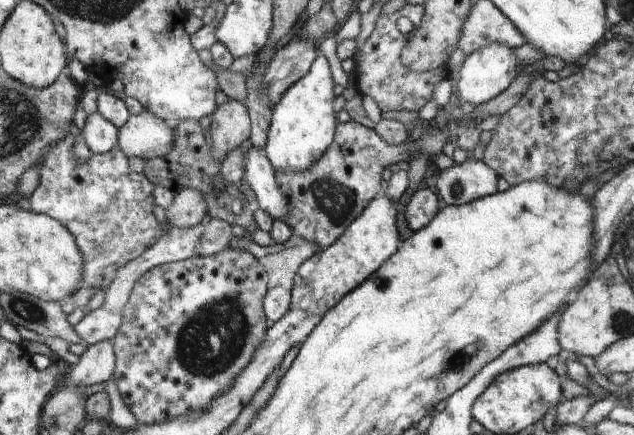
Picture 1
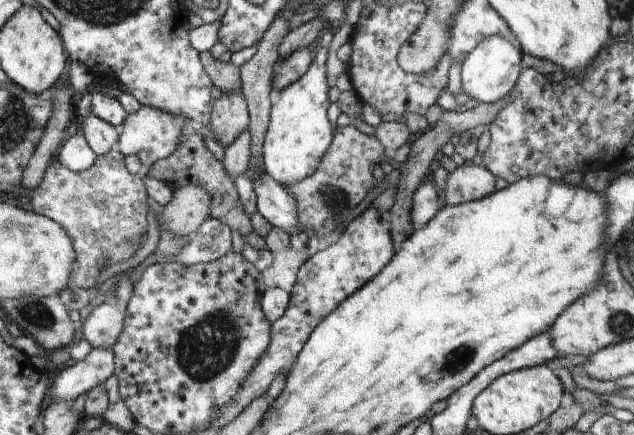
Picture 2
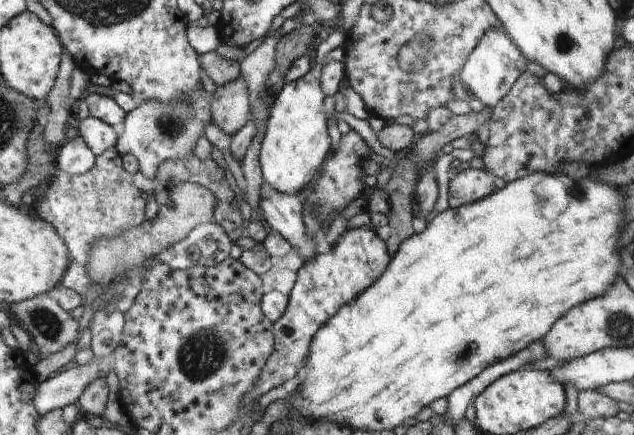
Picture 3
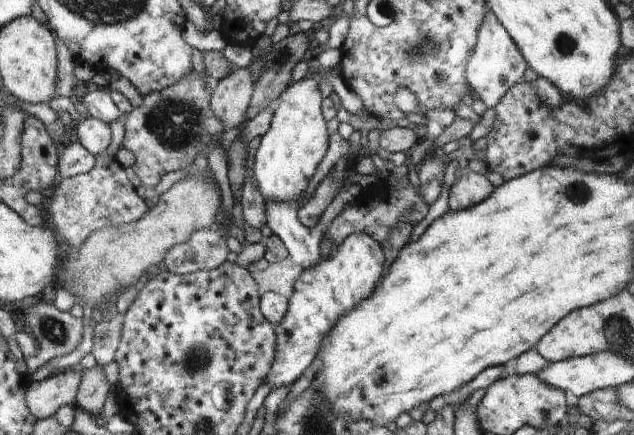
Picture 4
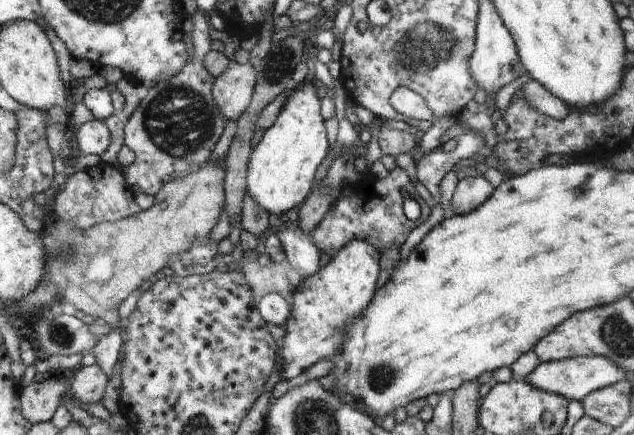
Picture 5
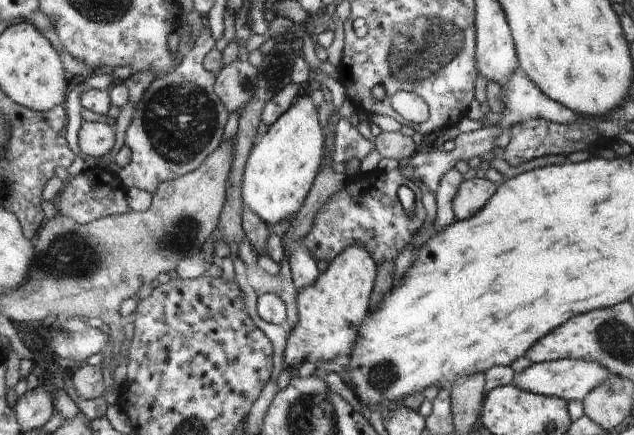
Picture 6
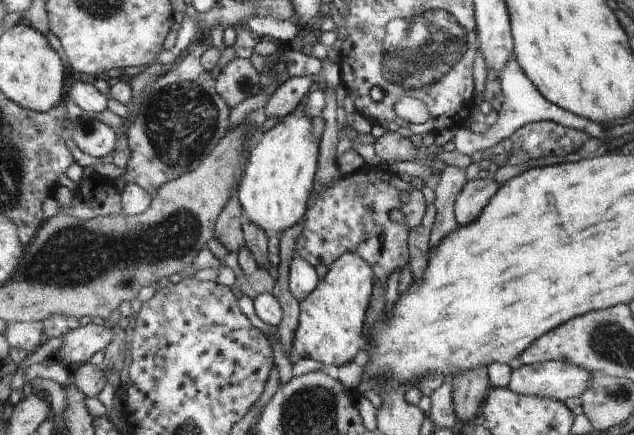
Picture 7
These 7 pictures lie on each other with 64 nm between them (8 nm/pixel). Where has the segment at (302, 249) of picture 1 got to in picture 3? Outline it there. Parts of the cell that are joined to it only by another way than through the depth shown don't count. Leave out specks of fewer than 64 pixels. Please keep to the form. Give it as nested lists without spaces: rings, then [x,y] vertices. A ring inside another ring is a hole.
[[[291,248],[288,254],[278,256],[278,258],[274,258],[272,261],[273,265],[270,270],[260,275],[262,290],[264,293],[278,290],[284,296],[289,296],[296,282],[298,270],[302,268],[304,260],[302,260],[302,256],[294,248]]]

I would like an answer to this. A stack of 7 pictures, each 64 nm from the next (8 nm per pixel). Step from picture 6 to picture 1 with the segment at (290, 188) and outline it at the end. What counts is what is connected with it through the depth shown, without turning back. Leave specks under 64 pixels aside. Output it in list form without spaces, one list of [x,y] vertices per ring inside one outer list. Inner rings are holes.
[[[319,54],[310,70],[296,84],[280,97],[271,110],[268,140],[264,152],[274,168],[274,172],[304,172],[333,144],[336,130],[336,116],[332,110],[334,102],[334,80],[326,56]]]

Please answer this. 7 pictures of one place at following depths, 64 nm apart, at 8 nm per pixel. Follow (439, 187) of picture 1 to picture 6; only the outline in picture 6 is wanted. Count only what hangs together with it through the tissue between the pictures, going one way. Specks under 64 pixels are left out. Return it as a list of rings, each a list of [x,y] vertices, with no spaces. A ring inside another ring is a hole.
[[[482,174],[469,180],[463,180],[453,200],[453,211],[457,220],[468,220],[468,218],[472,218],[475,214],[480,213],[493,194],[497,192],[497,186],[497,183],[492,184]]]

